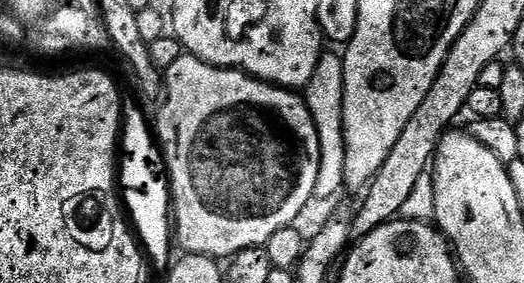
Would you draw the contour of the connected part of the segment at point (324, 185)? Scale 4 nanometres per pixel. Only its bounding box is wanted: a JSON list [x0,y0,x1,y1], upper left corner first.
[304,54,344,200]

